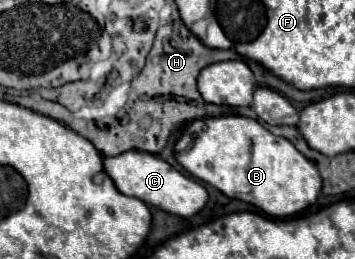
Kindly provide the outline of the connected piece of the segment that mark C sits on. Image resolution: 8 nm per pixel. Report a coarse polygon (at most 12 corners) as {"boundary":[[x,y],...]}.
{"boundary":[[155,154],[105,158],[123,194],[189,218],[207,190]]}

